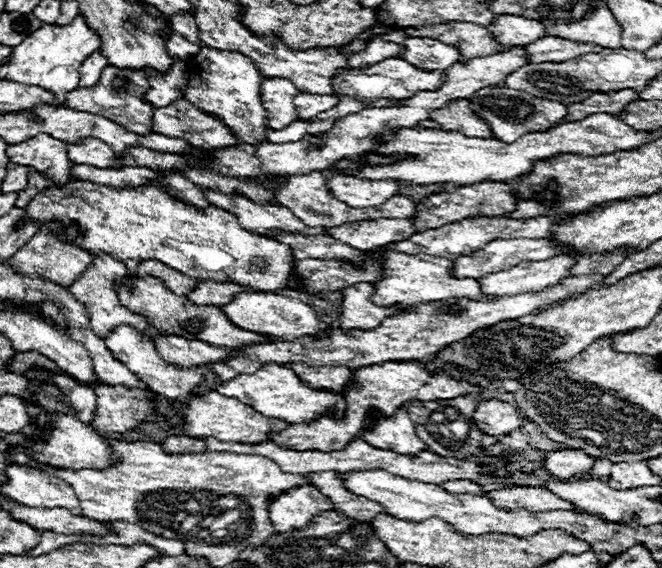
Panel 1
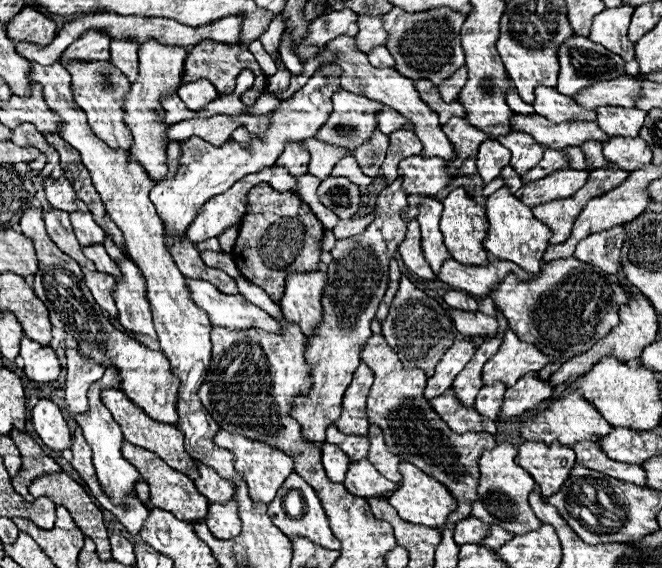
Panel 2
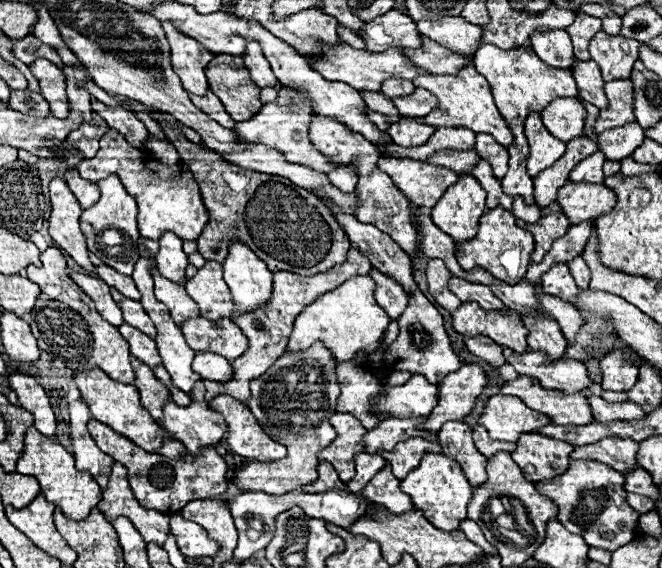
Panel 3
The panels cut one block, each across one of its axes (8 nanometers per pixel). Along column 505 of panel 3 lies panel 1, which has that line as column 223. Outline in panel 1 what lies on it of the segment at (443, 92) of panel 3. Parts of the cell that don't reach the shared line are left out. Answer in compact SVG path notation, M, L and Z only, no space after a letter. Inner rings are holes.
M178 98L164 108L156 108L152 116L152 130L168 138L182 138L202 148L236 144L236 136L220 118L198 110L186 98Z

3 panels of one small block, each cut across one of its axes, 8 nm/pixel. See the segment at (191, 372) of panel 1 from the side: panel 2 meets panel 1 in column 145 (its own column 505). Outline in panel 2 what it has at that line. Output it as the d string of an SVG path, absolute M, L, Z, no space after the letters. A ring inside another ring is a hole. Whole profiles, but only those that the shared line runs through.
M512 330L504 334L504 342L500 350L484 364L484 384L490 382L506 382L506 386L514 386L514 382L528 372L536 372L550 364L550 358L542 354L534 344L522 342Z

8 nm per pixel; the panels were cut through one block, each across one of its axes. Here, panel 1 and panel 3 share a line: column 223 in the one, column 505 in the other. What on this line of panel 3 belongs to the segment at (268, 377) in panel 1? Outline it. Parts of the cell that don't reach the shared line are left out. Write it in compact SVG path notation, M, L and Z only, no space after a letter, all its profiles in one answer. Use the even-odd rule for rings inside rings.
M518 376L502 386L502 394L520 398L528 408L546 414L554 424L590 424L590 404L584 392L566 394L562 390L546 390L538 386L538 380L530 376Z

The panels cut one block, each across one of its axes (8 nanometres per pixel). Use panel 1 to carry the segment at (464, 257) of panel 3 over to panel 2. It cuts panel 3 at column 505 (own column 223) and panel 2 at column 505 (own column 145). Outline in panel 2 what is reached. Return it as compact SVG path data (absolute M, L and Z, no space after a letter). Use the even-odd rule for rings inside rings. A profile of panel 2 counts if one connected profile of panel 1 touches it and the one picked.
M502 186L492 196L488 196L486 214L488 214L490 226L488 226L488 238L484 242L484 248L498 260L516 262L526 272L538 274L542 254L548 248L548 238L552 236L552 230L544 222L538 222L532 216L532 210L524 202L520 202L516 196L512 196L506 186ZM522 246L526 246L526 252L522 252Z

